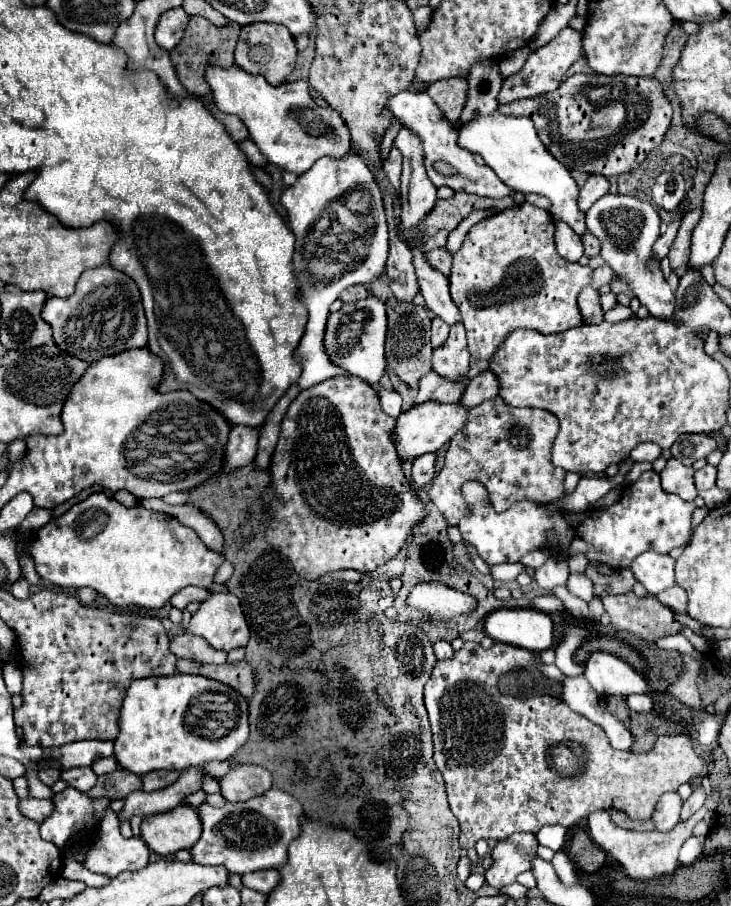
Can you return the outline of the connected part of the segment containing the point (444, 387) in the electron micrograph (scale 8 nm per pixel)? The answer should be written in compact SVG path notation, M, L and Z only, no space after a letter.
M434 371L426 373L422 379L420 379L420 393L416 395L414 403L412 405L418 405L418 403L426 403L426 401L440 401L440 403L458 403L460 397L462 397L462 391L466 387L466 381L446 381L442 379L440 375L436 375Z

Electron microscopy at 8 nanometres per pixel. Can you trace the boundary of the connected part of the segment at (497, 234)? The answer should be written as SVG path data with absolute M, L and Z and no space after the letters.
M520 203L472 225L462 243L462 249L454 255L452 273L448 279L452 301L456 301L456 307L464 319L468 349L472 357L490 359L490 355L500 347L512 329L528 327L550 335L582 325L582 315L576 299L578 293L590 285L592 269L582 267L580 263L570 263L558 255L554 243L554 219L548 211L530 203Z

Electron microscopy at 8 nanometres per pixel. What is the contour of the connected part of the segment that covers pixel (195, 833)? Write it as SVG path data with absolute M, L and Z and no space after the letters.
M178 805L168 813L144 817L140 837L152 853L172 855L180 849L190 849L202 833L202 823L194 807Z

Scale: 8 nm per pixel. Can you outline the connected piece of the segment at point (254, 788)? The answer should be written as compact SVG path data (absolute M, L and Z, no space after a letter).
M242 763L231 769L218 783L222 797L234 803L266 793L272 787L272 777L261 766Z

